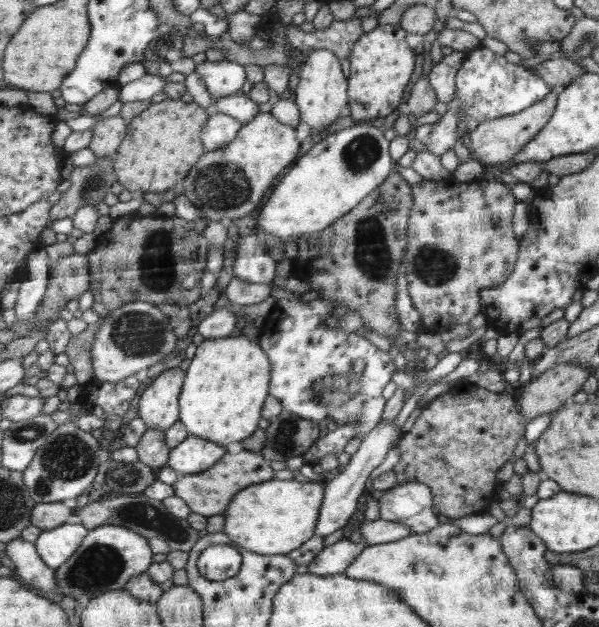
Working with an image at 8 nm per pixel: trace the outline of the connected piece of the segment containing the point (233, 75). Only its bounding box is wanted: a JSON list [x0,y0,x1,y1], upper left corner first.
[195,61,248,99]

